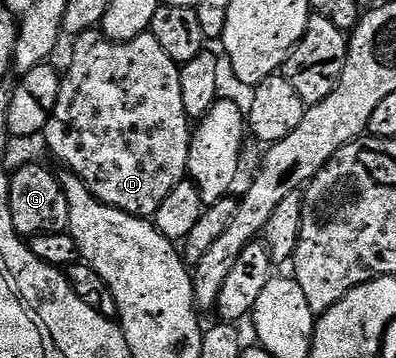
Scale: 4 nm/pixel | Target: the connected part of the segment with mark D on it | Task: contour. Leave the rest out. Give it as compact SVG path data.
M100 30L88 31L76 36L74 43L77 44L73 47L73 60L70 61L69 68L64 68L61 76L59 101L55 101L53 116L49 118L49 123L44 130L48 154L54 155L65 166L65 169L80 177L87 185L89 192L99 201L103 201L115 209L123 209L132 215L156 216L159 205L163 205L163 200L167 198L167 193L171 193L171 189L175 189L175 185L183 182L189 170L191 120L187 109L183 109L183 85L181 84L180 66L174 59L167 57L163 45L159 45L159 41L155 41L155 37L148 33L135 37L126 43L113 43L104 38Z

